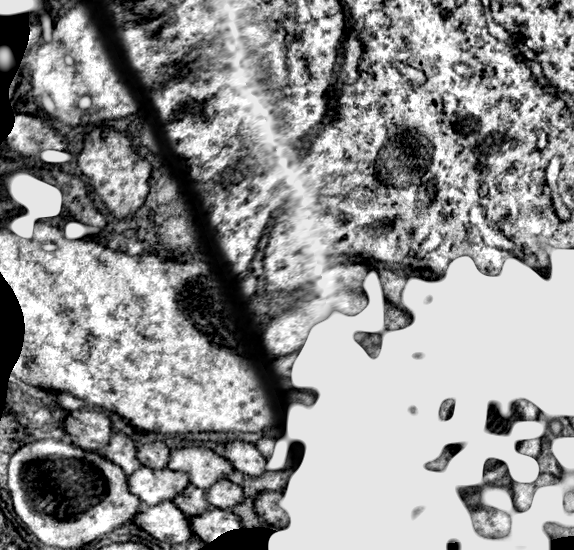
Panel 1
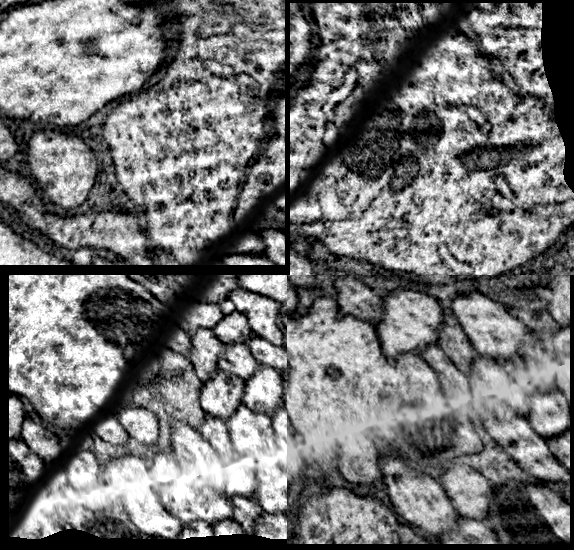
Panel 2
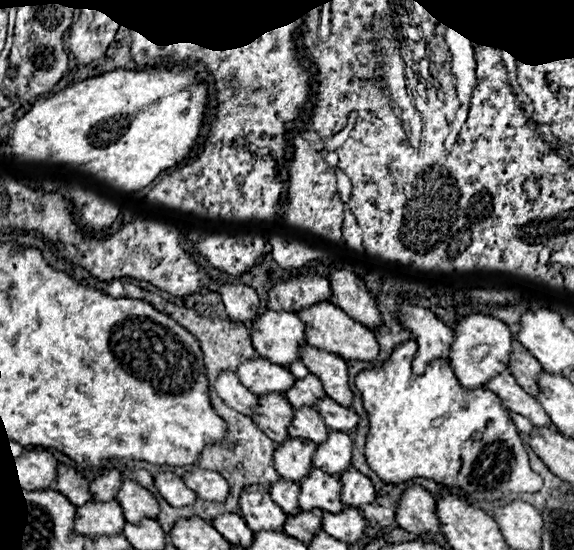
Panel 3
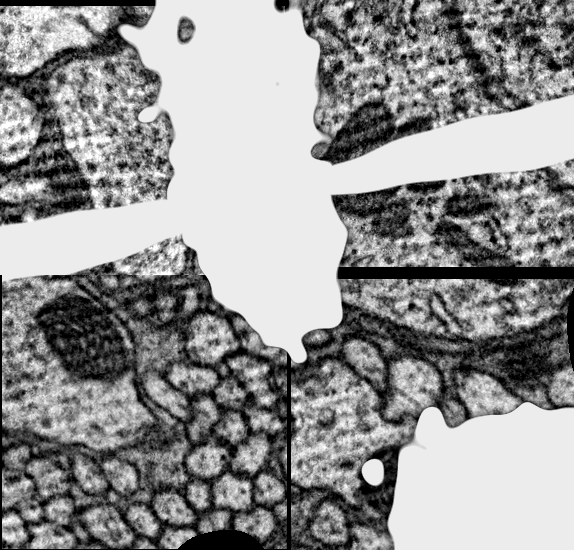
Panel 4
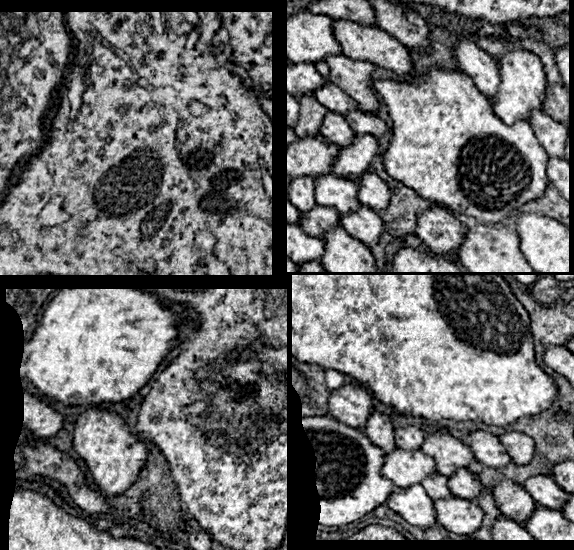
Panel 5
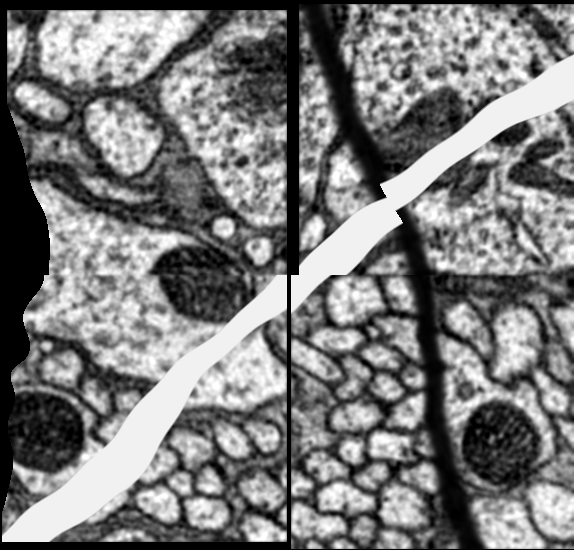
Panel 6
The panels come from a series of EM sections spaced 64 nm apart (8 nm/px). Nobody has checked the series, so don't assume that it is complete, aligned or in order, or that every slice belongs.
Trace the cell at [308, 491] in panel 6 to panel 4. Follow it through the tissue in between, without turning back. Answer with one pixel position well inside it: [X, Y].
[141, 518]

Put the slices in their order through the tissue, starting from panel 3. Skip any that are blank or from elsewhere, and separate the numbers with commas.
3, 2, 4, 6, 5, 1

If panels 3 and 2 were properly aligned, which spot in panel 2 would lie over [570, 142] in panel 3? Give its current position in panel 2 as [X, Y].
[523, 73]

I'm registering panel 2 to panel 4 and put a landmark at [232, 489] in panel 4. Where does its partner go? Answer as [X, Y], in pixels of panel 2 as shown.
[256, 435]

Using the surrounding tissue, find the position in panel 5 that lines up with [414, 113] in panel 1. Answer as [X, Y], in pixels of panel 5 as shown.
[141, 146]

